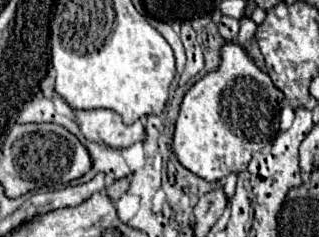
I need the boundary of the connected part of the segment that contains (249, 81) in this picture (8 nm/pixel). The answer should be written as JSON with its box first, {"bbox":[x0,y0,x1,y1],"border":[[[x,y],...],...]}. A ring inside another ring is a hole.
{"bbox":[173,43,281,181],"border":[[[227,43],[227,45],[223,47],[223,51],[221,51],[221,63],[219,63],[219,67],[217,67],[215,71],[207,73],[203,79],[199,79],[199,81],[185,93],[185,97],[183,97],[181,111],[179,111],[179,117],[177,117],[177,123],[175,123],[175,137],[173,137],[175,155],[177,155],[177,159],[181,161],[183,167],[187,167],[191,173],[195,173],[195,175],[199,175],[199,177],[203,177],[203,179],[207,179],[207,181],[221,181],[221,179],[223,179],[225,175],[229,175],[229,173],[241,173],[241,171],[245,171],[247,163],[251,161],[251,155],[253,155],[255,151],[263,149],[267,143],[271,143],[271,141],[275,139],[275,137],[273,137],[273,127],[277,125],[277,121],[275,121],[277,109],[281,111],[281,91],[273,85],[271,77],[269,77],[267,73],[263,73],[263,71],[255,65],[255,59],[253,59],[247,51],[243,51],[241,45]]]}

